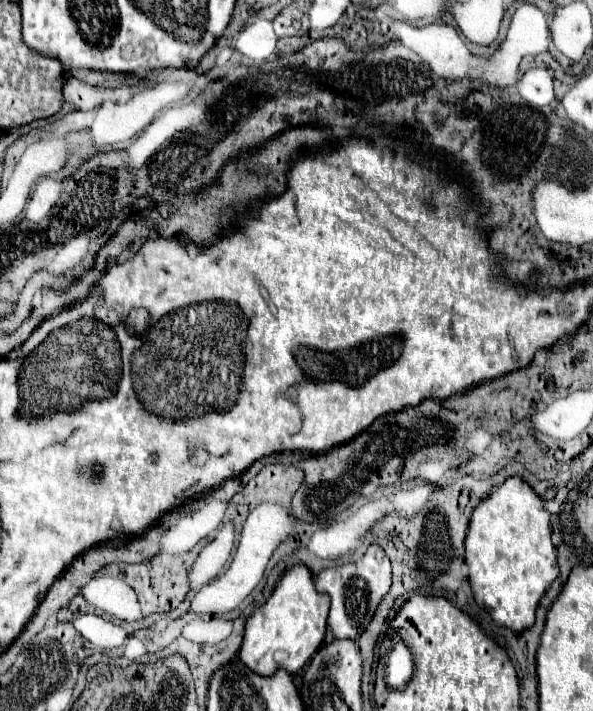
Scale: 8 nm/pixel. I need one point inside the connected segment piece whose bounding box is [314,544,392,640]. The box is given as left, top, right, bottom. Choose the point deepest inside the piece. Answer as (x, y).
(356, 589)

